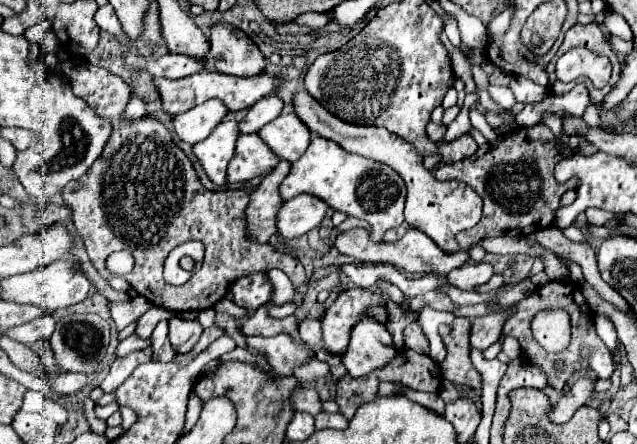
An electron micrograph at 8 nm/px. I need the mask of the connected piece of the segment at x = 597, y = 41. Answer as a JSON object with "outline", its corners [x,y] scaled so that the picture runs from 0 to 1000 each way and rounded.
{"outline":[[[929,50],[929,54],[901,54],[889,72],[879,113],[895,113],[895,108],[904,108],[904,104],[926,108],[926,117],[942,122],[942,126],[954,126],[958,140],[961,140],[961,149],[964,149],[961,176],[970,176],[973,140],[970,140],[967,122],[961,117],[961,108],[954,104],[954,95],[951,95],[951,86],[948,86],[948,77],[945,77],[945,68],[939,63],[936,50]]]}

